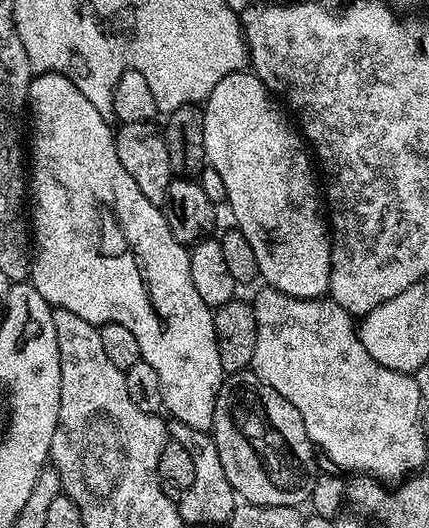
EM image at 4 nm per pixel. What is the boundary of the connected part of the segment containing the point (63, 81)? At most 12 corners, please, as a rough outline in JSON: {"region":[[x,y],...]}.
{"region":[[31,79],[29,283],[210,432],[214,314],[111,121]]}

